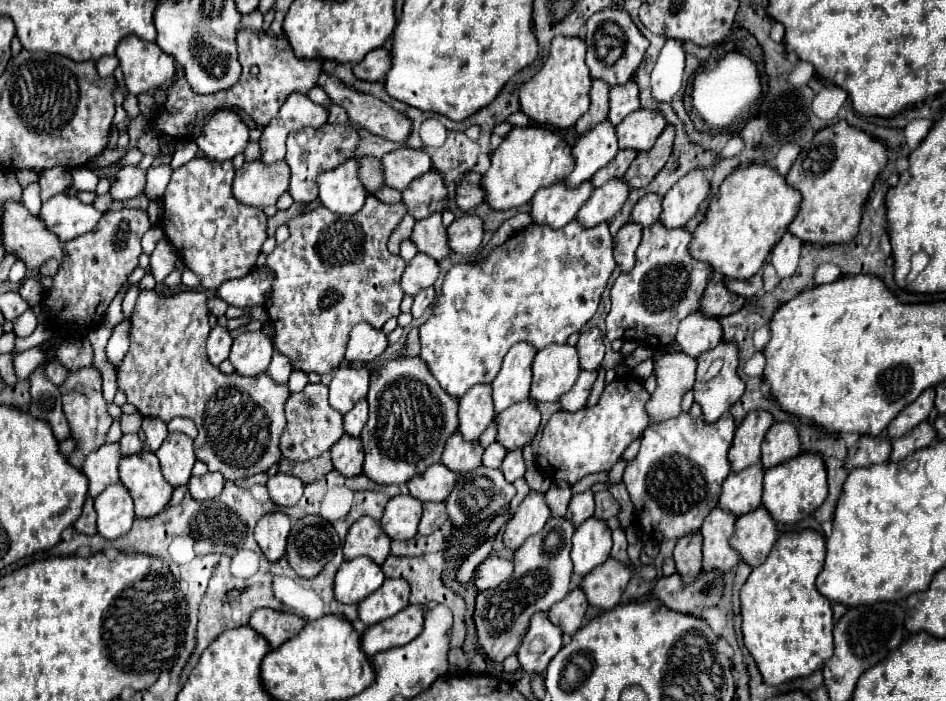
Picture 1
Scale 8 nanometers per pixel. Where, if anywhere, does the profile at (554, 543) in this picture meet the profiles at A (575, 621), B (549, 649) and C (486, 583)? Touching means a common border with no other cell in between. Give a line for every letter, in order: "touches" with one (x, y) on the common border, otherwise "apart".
A: touches (558, 602)
B: touches (528, 628)
C: touches (502, 582)

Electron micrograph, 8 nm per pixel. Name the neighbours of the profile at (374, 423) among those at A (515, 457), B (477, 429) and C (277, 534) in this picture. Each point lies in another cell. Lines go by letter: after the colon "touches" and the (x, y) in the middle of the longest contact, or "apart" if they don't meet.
A: apart
B: touches (457, 415)
C: apart

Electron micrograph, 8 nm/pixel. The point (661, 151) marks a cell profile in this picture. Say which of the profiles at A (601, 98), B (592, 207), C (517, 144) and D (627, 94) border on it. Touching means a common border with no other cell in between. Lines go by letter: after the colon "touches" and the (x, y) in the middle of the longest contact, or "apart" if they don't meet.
A: apart
B: touches (625, 184)
C: apart
D: apart

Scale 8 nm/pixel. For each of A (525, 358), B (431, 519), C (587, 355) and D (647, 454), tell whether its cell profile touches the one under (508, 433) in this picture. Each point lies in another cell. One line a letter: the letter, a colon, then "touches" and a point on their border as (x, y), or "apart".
A: touches (513, 405)
B: apart
C: apart
D: apart

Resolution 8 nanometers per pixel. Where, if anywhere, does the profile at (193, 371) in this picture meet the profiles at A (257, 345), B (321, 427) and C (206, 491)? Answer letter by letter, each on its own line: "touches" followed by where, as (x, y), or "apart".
A: touches (249, 376)
B: touches (285, 426)
C: touches (218, 473)

